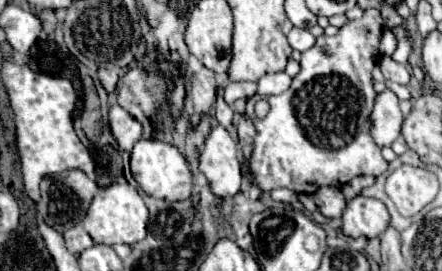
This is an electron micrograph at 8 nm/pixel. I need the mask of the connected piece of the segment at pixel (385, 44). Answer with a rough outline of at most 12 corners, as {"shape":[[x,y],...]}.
{"shape":[[383,30],[379,52],[391,56],[397,48],[397,34]]}

